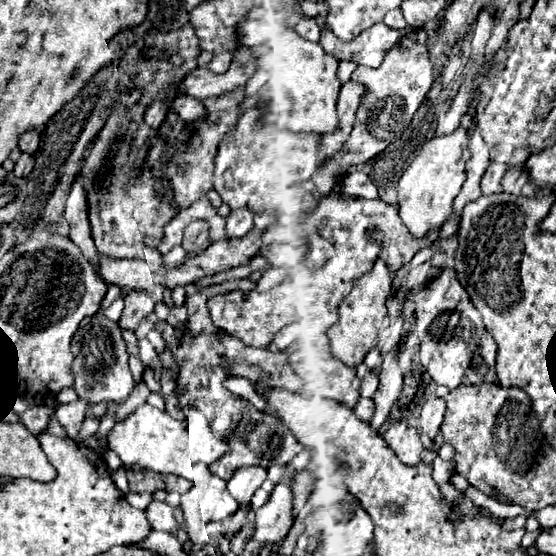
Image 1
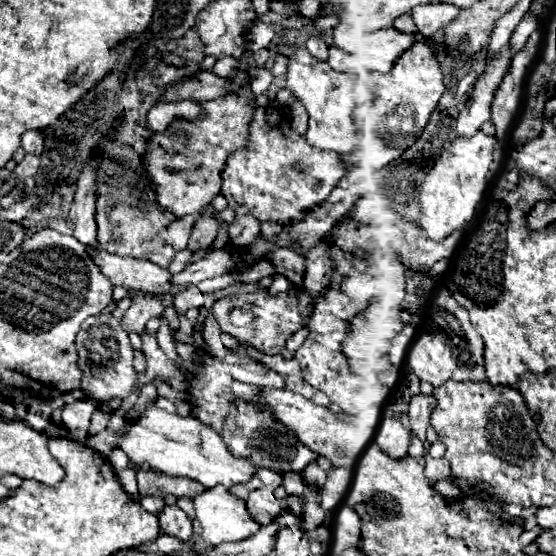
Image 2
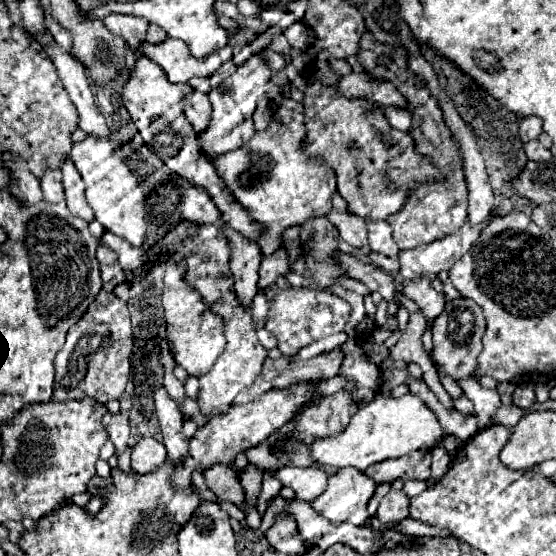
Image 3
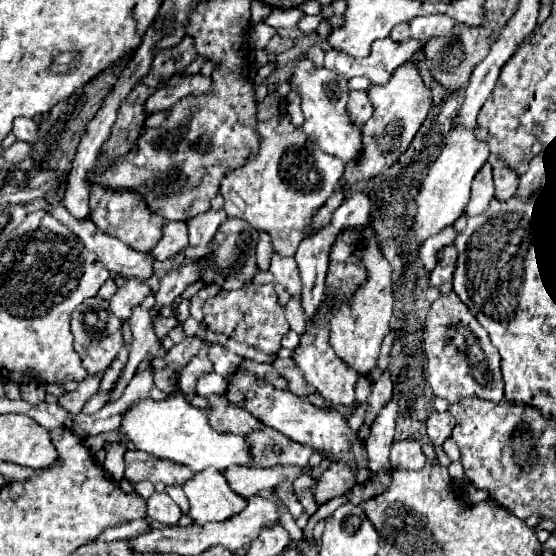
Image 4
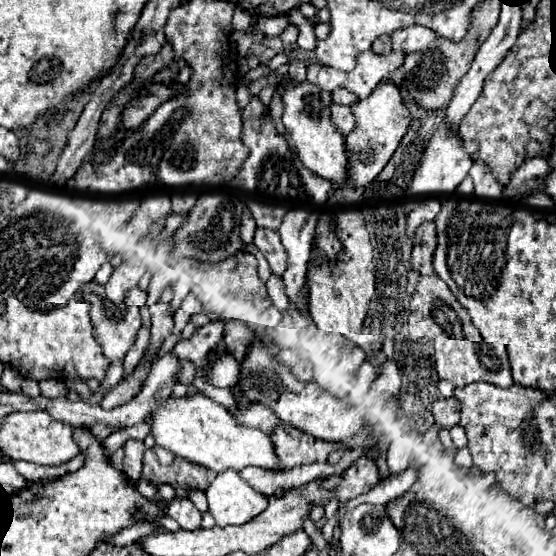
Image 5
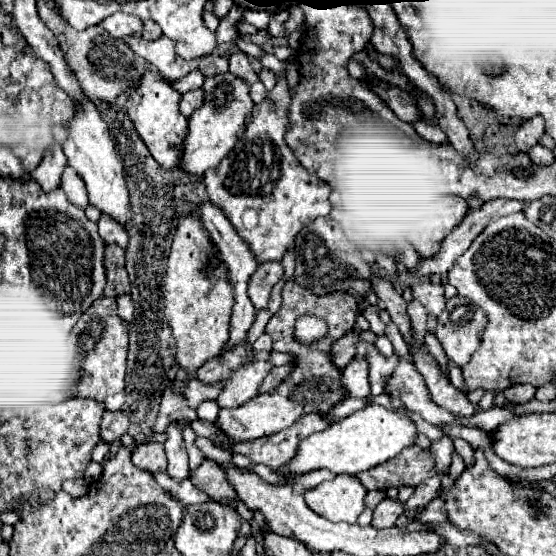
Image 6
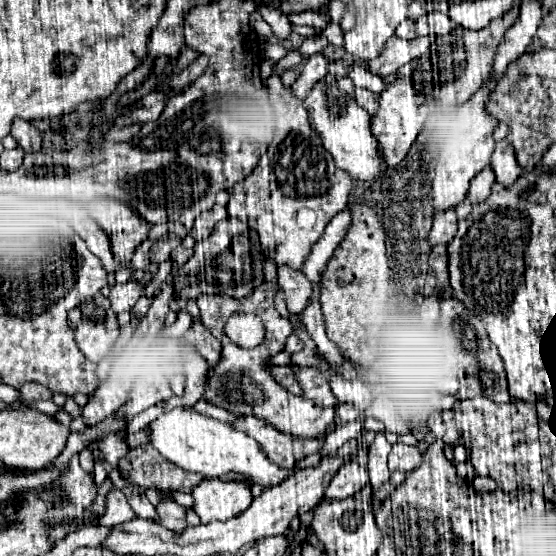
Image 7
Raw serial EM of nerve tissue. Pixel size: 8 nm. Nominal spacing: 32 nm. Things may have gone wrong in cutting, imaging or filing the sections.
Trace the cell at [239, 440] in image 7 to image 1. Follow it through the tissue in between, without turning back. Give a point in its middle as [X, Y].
[151, 439]

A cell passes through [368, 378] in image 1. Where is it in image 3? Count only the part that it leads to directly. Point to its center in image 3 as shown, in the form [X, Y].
[189, 407]

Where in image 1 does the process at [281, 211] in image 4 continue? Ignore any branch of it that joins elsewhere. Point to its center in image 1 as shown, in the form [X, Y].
[261, 164]

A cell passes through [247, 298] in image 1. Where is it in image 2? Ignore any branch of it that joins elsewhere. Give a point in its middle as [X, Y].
[265, 320]

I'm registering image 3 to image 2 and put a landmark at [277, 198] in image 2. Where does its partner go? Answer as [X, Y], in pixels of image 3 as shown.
[285, 197]

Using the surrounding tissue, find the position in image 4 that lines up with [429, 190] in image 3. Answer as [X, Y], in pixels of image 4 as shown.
[126, 190]

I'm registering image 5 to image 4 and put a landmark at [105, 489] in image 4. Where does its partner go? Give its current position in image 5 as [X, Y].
[124, 489]

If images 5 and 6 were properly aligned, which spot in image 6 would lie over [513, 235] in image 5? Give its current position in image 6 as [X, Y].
[24, 256]

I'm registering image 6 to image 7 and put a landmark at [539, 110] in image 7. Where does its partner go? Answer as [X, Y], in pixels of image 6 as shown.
[16, 110]

